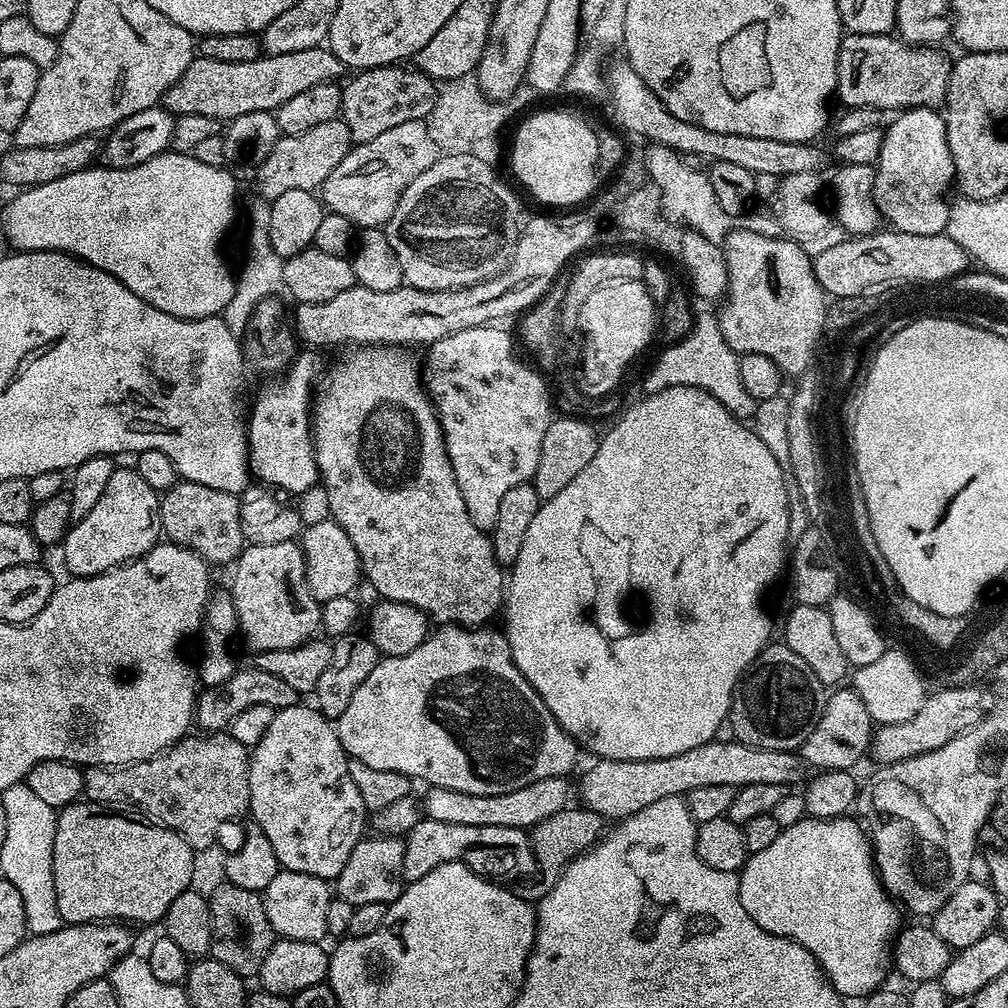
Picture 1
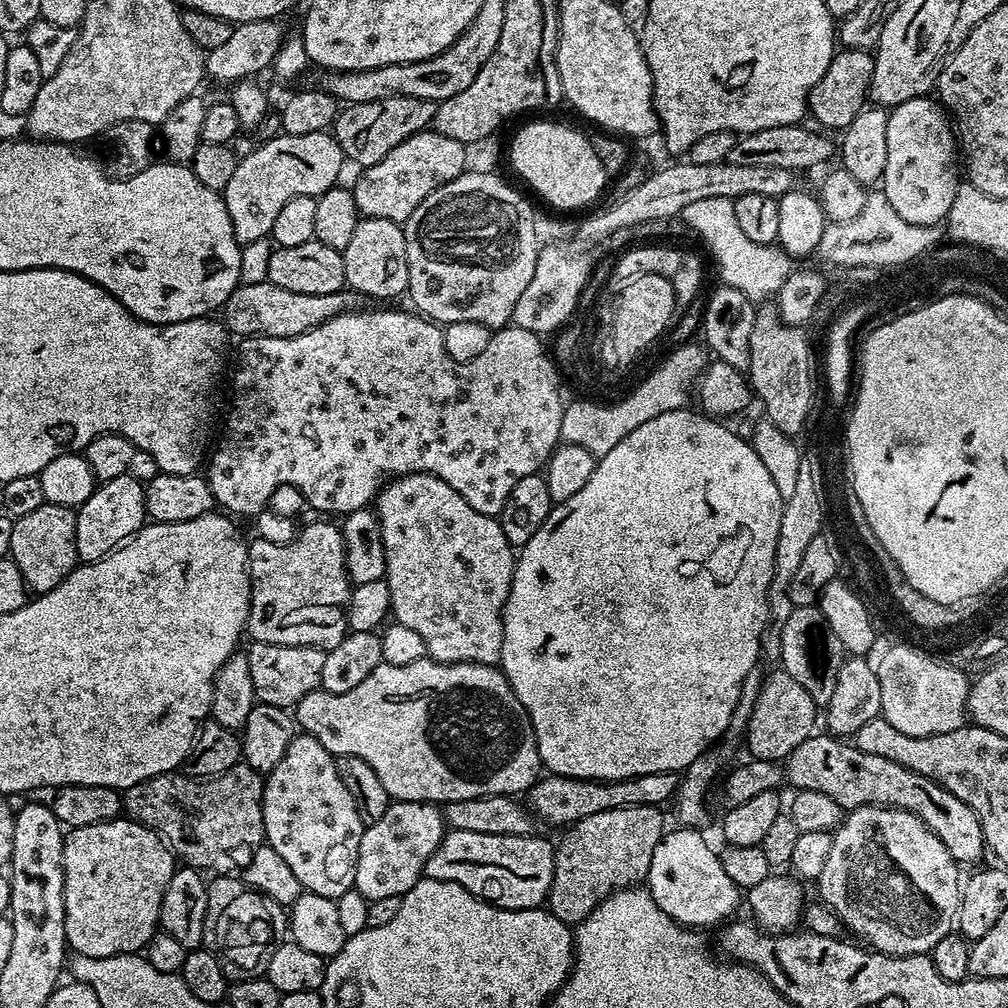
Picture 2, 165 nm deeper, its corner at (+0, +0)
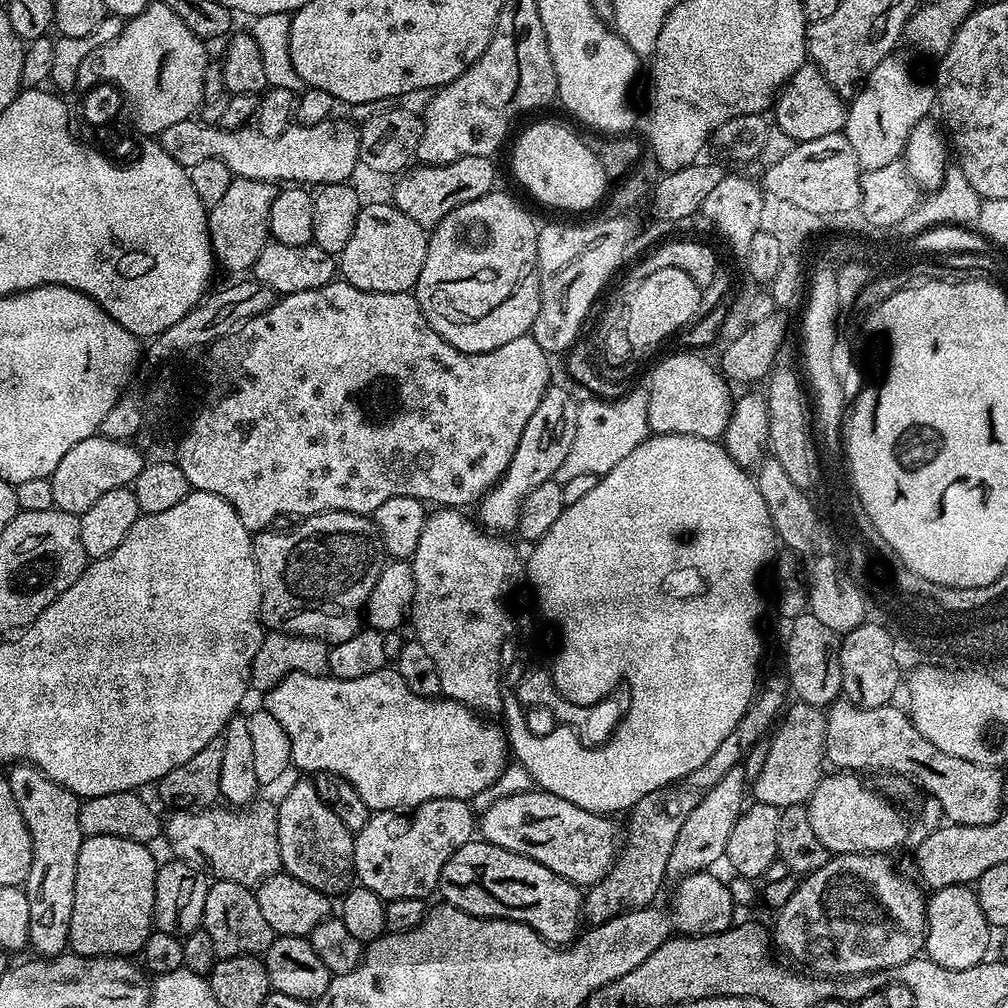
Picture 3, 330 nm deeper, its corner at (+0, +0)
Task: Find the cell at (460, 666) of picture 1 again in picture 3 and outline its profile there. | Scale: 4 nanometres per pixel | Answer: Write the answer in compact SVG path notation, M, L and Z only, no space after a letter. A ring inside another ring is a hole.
M381 670L374 674L366 674L366 678L346 678L345 680L331 674L315 676L295 672L282 678L282 682L278 682L278 686L274 686L271 692L267 693L266 700L268 700L267 712L274 714L274 718L278 718L282 730L286 730L286 734L290 738L291 767L293 769L301 768L304 771L301 773L304 774L329 772L346 778L346 782L350 782L350 786L354 786L354 790L358 790L358 798L362 798L362 802L366 802L368 811L372 814L417 808L422 802L430 802L438 798L471 801L479 792L490 787L510 763L510 745L501 729L499 732L494 725L487 724L484 721L487 719L483 715L473 712L464 704L447 698L429 698L414 694L410 690L410 686L406 686L406 682L402 682L402 678L395 670Z

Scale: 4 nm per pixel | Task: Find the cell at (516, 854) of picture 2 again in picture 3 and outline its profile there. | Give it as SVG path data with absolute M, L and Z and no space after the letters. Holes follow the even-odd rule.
M482 838L469 840L454 853L450 862L446 862L446 866L442 866L438 892L439 895L444 895L443 903L453 904L466 914L482 916L490 920L522 922L526 926L530 926L539 936L557 946L571 944L582 928L582 892L577 885L554 874L554 870L546 870L546 866L542 866L522 854L502 850L502 846L488 844Z

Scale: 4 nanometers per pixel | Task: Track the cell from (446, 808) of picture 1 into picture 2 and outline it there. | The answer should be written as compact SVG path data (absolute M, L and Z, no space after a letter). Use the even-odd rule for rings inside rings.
M659 772L658 774L642 774L625 780L575 780L565 776L544 774L526 793L526 807L537 821L545 820L548 824L577 824L582 818L590 818L590 814L602 814L602 810L618 810L626 806L646 806L664 803L673 799L680 787L681 777L675 772Z

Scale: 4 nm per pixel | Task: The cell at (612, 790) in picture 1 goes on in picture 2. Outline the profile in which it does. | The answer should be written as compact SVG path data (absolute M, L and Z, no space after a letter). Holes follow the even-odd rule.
M831 734L823 735L810 735L783 761L782 767L787 783L789 785L792 783L793 789L818 790L826 794L826 798L834 798L834 802L838 802L842 810L858 808L862 804L886 804L920 816L924 825L940 839L942 846L946 846L946 850L950 850L950 854L961 866L967 866L971 860L978 859L982 854L985 855L986 845L978 822L978 814L974 814L974 810L970 810L970 806L966 806L962 798L950 794L950 790L943 788L938 781L926 778L898 762L890 762L890 758L878 758L878 754L866 754L858 750L855 743L845 742Z

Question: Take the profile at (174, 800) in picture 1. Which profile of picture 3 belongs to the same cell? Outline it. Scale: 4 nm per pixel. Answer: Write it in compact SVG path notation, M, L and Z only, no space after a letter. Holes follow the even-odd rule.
M263 798L240 807L213 806L210 808L198 808L195 810L176 810L171 813L169 820L162 824L163 839L168 839L172 847L171 855L177 860L187 860L196 865L209 877L217 880L229 880L249 886L259 885L267 876L281 871L280 847L278 846L278 814L277 805Z

